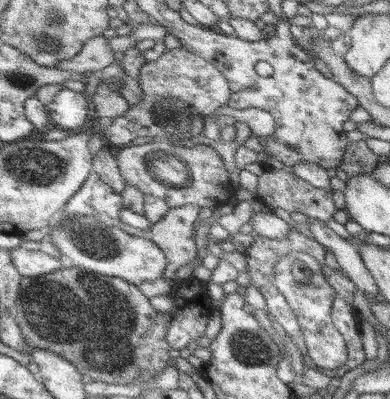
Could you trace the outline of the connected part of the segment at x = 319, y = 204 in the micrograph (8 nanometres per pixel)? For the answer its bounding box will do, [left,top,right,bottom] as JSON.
[255,167,337,222]

